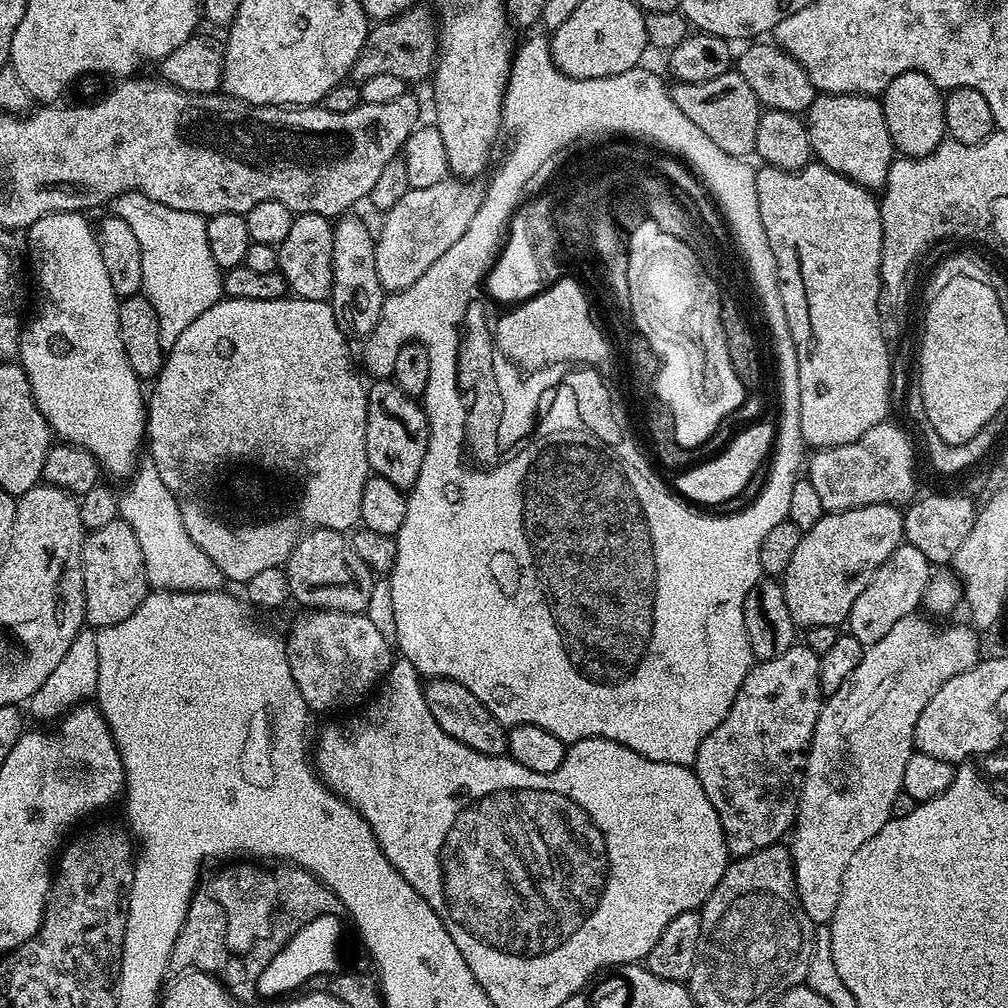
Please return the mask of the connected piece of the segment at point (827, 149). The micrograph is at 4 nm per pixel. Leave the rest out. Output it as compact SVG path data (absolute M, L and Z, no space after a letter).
M817 95L806 113L812 155L830 170L869 190L883 189L894 159L890 130L884 121L884 106L877 97Z

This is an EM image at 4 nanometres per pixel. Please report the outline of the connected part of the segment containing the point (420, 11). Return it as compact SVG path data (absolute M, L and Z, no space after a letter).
M413 6L393 20L381 20L369 27L366 42L352 67L351 79L363 82L378 74L390 74L406 82L427 81L438 59L438 20L433 13L432 16L426 9Z

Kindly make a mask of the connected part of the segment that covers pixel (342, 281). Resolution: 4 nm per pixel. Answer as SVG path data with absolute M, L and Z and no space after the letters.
M345 214L335 221L332 251L332 294L330 303L338 326L349 337L367 338L378 326L384 305L384 287L378 282L376 236L356 214Z

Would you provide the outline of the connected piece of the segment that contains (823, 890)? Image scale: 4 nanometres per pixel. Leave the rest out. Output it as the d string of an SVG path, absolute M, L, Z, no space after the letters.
M913 614L902 618L899 622L894 622L894 626L890 626L890 634L886 634L886 638L878 638L878 642L865 647L862 662L858 662L854 674L850 674L850 678L846 678L846 682L842 682L842 686L838 686L836 693L821 703L818 722L814 726L814 734L812 735L812 745L808 748L808 765L804 768L804 783L800 790L800 805L796 807L796 822L790 832L790 841L792 840L790 851L792 853L792 869L796 879L796 893L800 895L802 906L808 917L811 918L813 925L828 924L831 921L834 910L838 910L842 878L846 866L850 866L850 858L854 858L854 850L858 850L858 846L866 846L866 842L870 842L870 838L874 838L874 834L878 834L878 830L882 830L882 826L886 826L886 822L892 819L892 803L904 787L906 762L910 762L916 743L916 723L922 710L926 710L926 702L930 702L930 698L934 698L934 694L938 694L938 690L942 690L942 686L946 686L946 682L950 682L950 678L954 678L954 674L970 671L982 659L980 640L976 637L978 632L975 627L967 626L968 628L966 628L962 624L952 624L949 628L943 628L940 625L943 623L925 619L923 620L920 614Z

